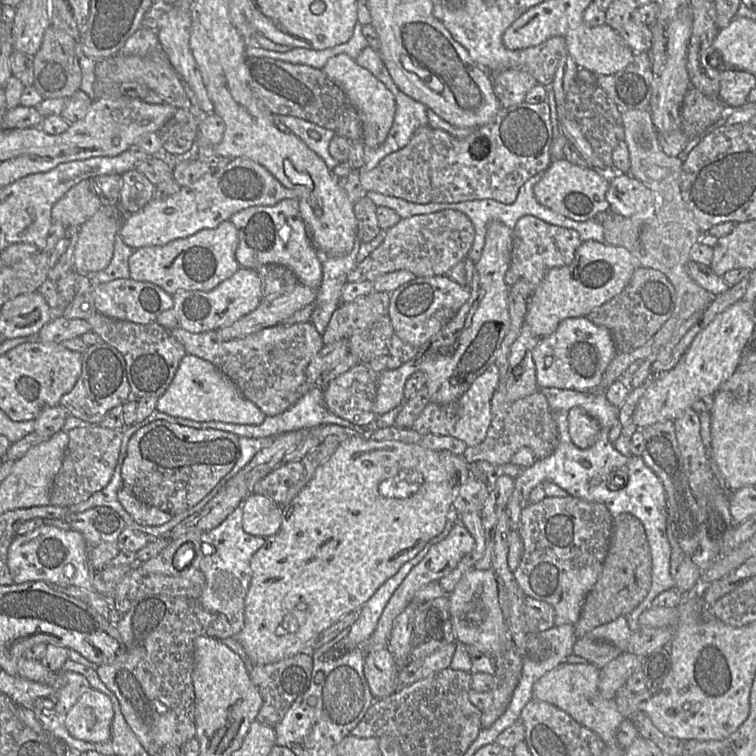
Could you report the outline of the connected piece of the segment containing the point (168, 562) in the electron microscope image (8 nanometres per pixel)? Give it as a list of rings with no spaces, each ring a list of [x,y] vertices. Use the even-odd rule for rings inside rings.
[[[188,532],[178,538],[170,540],[168,546],[160,552],[156,557],[153,557],[143,563],[138,563],[143,570],[150,573],[163,574],[167,576],[185,575],[186,570],[177,570],[174,566],[173,559],[177,550],[185,543],[194,544],[196,552],[195,558],[188,568],[197,568],[204,555],[202,552],[202,537],[201,532]]]

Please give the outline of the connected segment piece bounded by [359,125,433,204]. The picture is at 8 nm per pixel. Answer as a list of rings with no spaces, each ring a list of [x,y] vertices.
[[[429,125],[419,127],[405,147],[384,157],[372,170],[359,171],[359,178],[363,188],[367,192],[378,192],[417,204],[432,202],[430,181],[432,131],[433,129]]]

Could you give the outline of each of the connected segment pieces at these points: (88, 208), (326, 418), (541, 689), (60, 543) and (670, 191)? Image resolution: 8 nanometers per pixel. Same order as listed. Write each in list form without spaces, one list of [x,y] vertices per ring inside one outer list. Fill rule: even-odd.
[[[85,179],[73,186],[52,207],[52,221],[61,222],[66,228],[80,227],[103,205],[92,188],[91,179]]]
[[[313,387],[303,397],[301,397],[293,406],[291,406],[290,408],[288,408],[287,410],[285,410],[284,412],[282,412],[278,415],[266,416],[265,420],[259,425],[234,424],[234,423],[225,423],[225,422],[220,422],[220,421],[199,422],[199,421],[193,420],[193,422],[194,423],[207,423],[207,427],[194,427],[194,426],[183,425],[183,424],[179,424],[179,425],[187,426],[187,427],[195,428],[195,429],[216,429],[216,430],[233,433],[233,434],[237,435],[238,437],[248,437],[248,438],[277,437],[277,436],[280,436],[280,435],[285,434],[290,431],[296,431],[296,430],[303,429],[303,428],[312,428],[312,427],[316,427],[316,426],[320,426],[320,425],[324,425],[324,424],[337,424],[339,426],[349,428],[350,430],[353,430],[354,434],[359,434],[359,435],[366,436],[370,433],[368,430],[362,431],[362,429],[364,429],[366,427],[356,426],[353,423],[351,423],[343,418],[340,418],[340,417],[336,416],[335,414],[333,414],[332,412],[330,412],[326,406],[325,401],[324,401],[322,387]]]
[[[561,663],[541,677],[532,688],[533,699],[552,704],[565,711],[578,724],[597,734],[605,745],[617,745],[617,730],[625,719],[614,699],[604,699],[598,692],[600,669],[592,664]]]
[[[43,525],[27,534],[15,536],[8,550],[7,563],[14,583],[40,580],[49,584],[77,586],[86,591],[88,604],[104,618],[109,619],[109,599],[93,587],[92,577],[96,571],[88,560],[86,543],[80,532]],[[68,564],[72,564],[76,570],[71,578],[66,577],[64,573]]]
[[[649,110],[622,112],[625,138],[630,157],[629,173],[641,181],[658,198],[654,210],[647,210],[632,217],[609,213],[602,221],[606,243],[626,248],[634,257],[637,266],[661,271],[675,289],[675,307],[660,329],[642,346],[629,351],[617,352],[606,367],[595,392],[603,392],[617,379],[623,378],[625,369],[636,360],[644,360],[657,353],[671,339],[679,326],[696,312],[703,312],[715,297],[698,285],[688,274],[687,264],[690,249],[702,237],[702,232],[686,206],[680,189],[682,158],[667,156],[658,142],[657,131]]]

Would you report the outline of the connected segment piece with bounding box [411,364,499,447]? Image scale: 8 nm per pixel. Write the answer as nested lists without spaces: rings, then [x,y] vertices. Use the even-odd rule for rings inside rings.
[[[491,365],[457,400],[447,404],[429,402],[411,429],[420,434],[452,436],[463,441],[468,447],[484,441],[491,423],[491,401],[499,383],[499,369]]]

